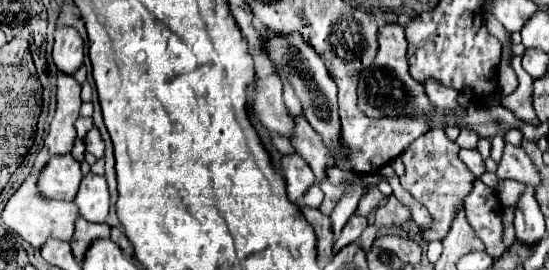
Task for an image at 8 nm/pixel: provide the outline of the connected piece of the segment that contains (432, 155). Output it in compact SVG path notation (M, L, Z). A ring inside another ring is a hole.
M429 129L425 135L415 139L407 151L403 151L401 159L405 165L405 175L399 177L403 189L407 189L419 203L423 203L433 215L433 227L423 231L425 241L443 239L451 229L451 219L455 219L455 207L463 205L463 199L471 193L471 183L475 183L475 175L465 167L465 163L457 157L459 145L445 137L443 129Z

